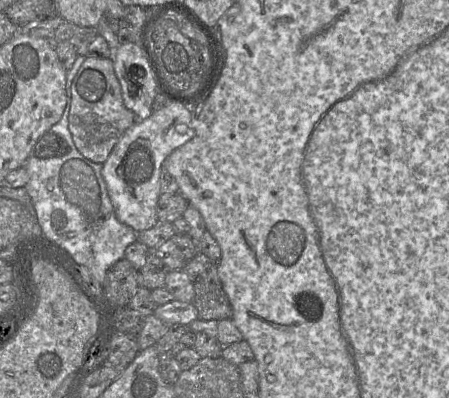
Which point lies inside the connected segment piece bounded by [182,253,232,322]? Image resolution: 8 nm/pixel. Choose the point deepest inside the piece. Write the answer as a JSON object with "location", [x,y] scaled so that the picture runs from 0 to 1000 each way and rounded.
{"location":[472,761]}

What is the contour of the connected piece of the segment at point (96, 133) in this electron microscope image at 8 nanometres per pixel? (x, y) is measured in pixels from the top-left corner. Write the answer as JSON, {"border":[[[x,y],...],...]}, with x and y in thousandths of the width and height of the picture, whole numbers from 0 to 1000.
{"border":[[[189,141],[158,214],[151,322],[171,377],[196,402],[229,412],[276,332],[303,307],[301,286],[278,269],[249,146]]]}

